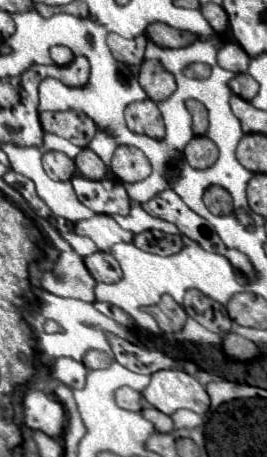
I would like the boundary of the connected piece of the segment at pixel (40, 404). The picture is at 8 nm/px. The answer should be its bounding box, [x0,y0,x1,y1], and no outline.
[23,388,65,438]

